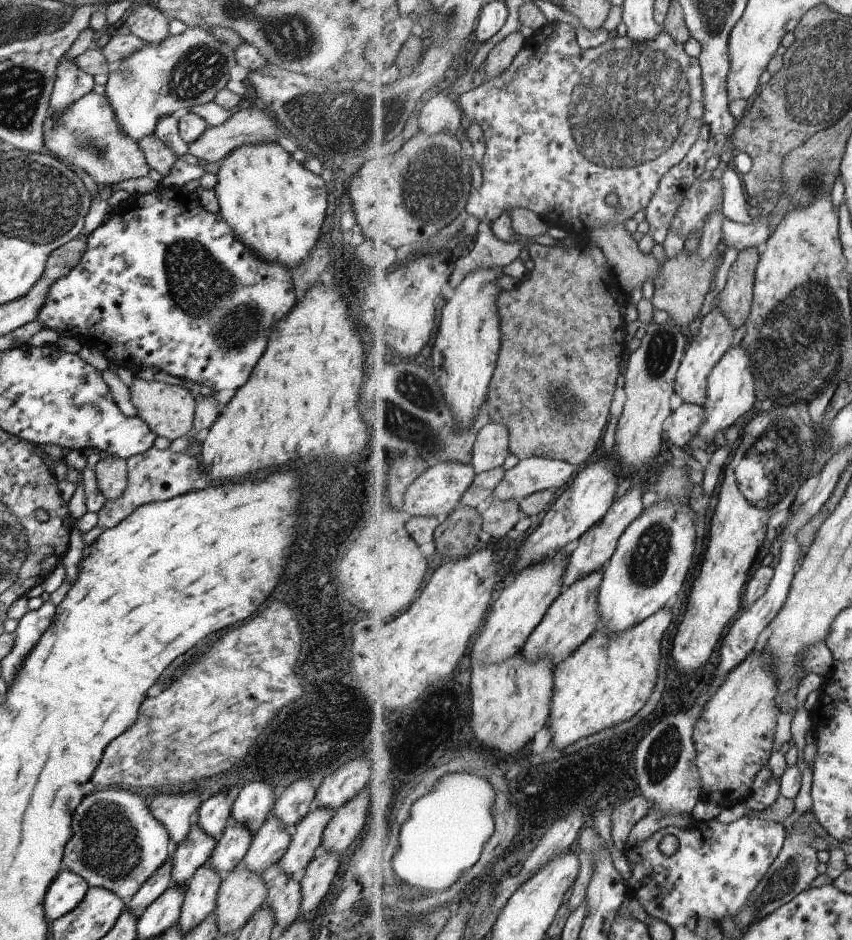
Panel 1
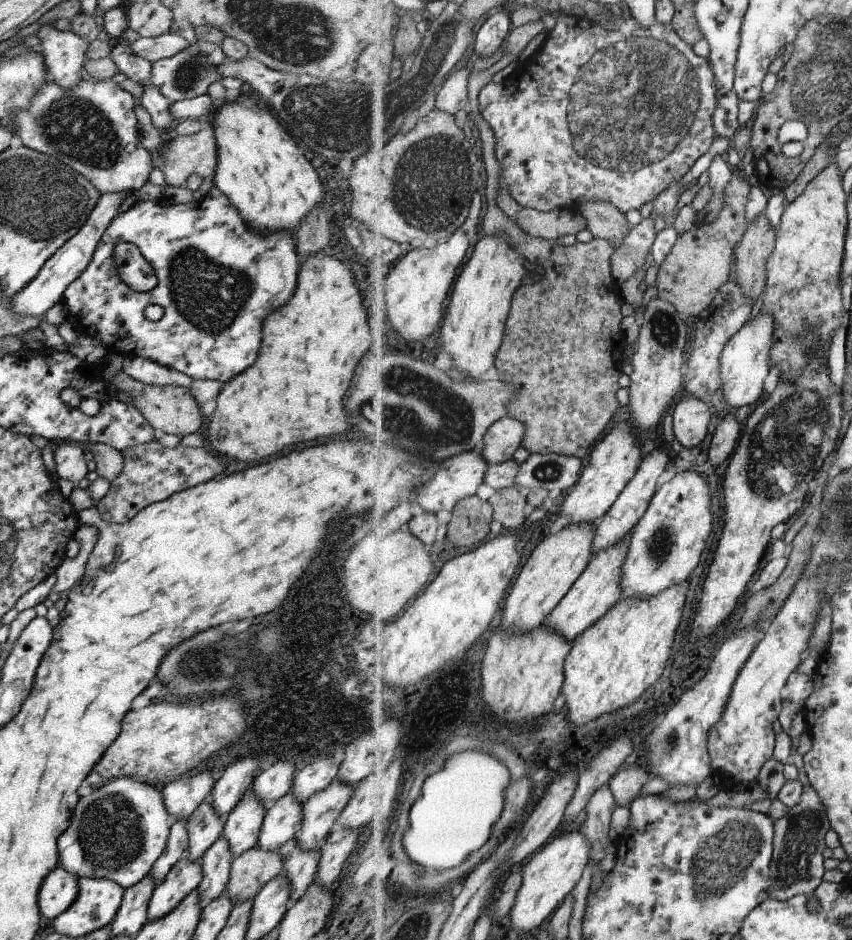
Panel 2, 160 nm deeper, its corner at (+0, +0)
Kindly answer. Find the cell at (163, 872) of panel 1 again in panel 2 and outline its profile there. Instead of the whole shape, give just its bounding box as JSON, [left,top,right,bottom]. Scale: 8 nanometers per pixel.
[149,820,188,886]

